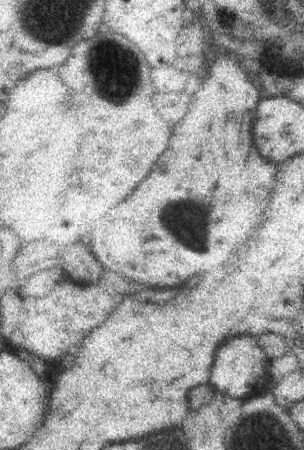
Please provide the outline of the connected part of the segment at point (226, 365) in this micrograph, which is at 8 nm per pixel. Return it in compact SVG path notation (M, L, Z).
M234 335L218 345L213 356L207 389L232 398L248 398L254 402L259 394L269 387L275 376L276 366L277 358L264 343L259 343L256 337Z

